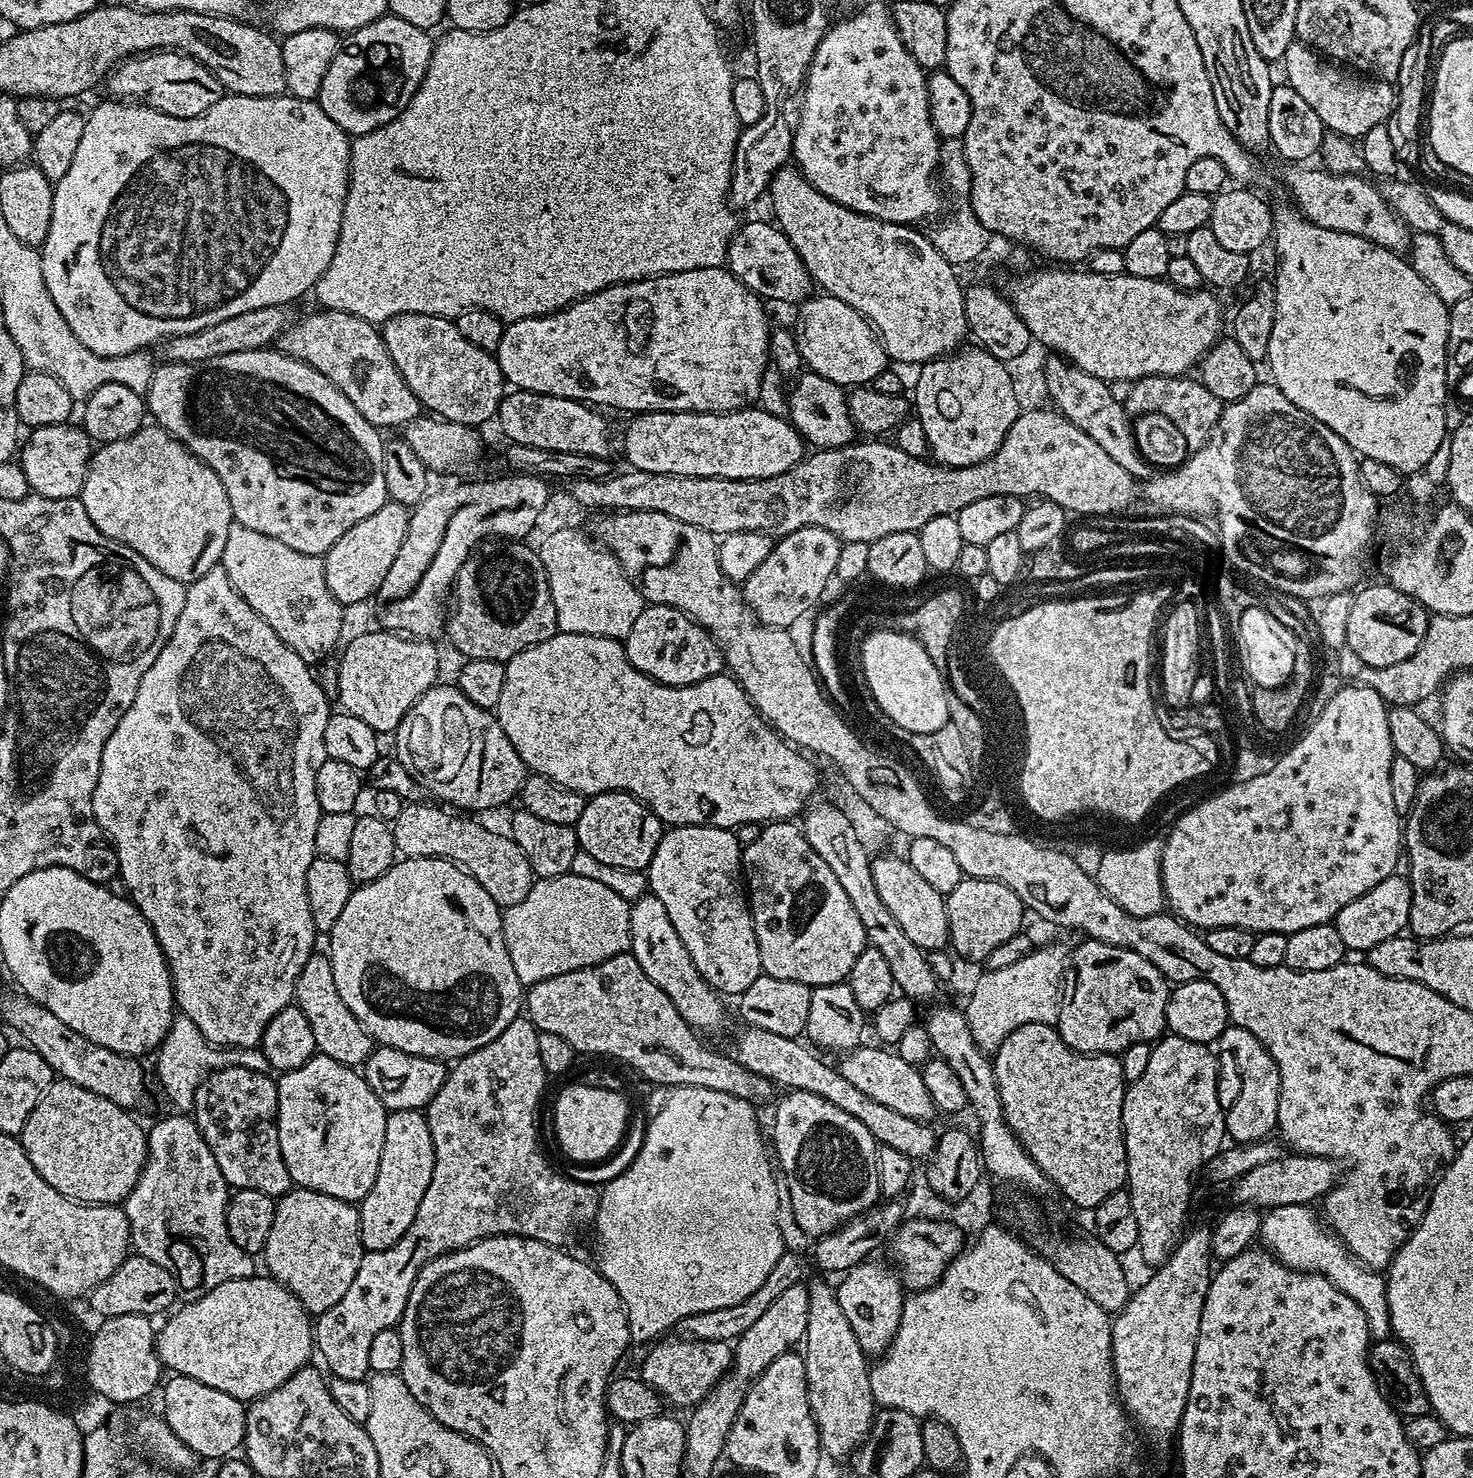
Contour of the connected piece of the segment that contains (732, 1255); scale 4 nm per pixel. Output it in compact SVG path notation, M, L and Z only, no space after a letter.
M673 1087L663 1111L647 1121L638 1158L634 1158L634 1162L630 1162L630 1166L625 1172L618 1174L618 1178L599 1189L600 1201L594 1221L596 1248L600 1251L598 1267L622 1298L624 1309L628 1311L630 1334L637 1345L647 1345L663 1337L667 1333L664 1331L667 1328L675 1329L683 1316L702 1314L706 1310L722 1310L724 1306L738 1306L740 1302L750 1298L750 1294L754 1294L754 1290L758 1290L762 1282L766 1282L770 1270L774 1270L778 1258L782 1255L782 1241L776 1221L778 1193L775 1190L774 1164L770 1159L765 1137L764 1140L760 1137L760 1128L756 1125L756 1116L752 1111L753 1105L748 1101L726 1094L722 1090Z

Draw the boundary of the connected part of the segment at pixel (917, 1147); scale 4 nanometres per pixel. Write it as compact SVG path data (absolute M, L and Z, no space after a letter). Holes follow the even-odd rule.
M747 1026L741 1027L736 1040L738 1048L734 1051L734 1059L742 1066L749 1068L754 1074L762 1074L774 1086L780 1084L784 1090L794 1092L809 1092L818 1094L818 1098L826 1098L826 1102L834 1102L838 1110L846 1110L875 1138L877 1145L885 1144L893 1150L906 1154L913 1162L923 1161L931 1157L938 1143L937 1133L932 1133L931 1123L906 1118L906 1114L898 1114L898 1110L890 1110L890 1106L882 1106L882 1102L874 1102L862 1090L857 1090L846 1078L842 1078L839 1067L827 1064L823 1055L817 1054L807 1043L801 1042L795 1036L774 1034L770 1030L758 1030ZM820 1055L820 1056L815 1056ZM924 1156L924 1157L923 1157Z

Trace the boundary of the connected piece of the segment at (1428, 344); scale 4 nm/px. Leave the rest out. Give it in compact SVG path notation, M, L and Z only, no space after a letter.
M1285 202L1284 205L1273 207L1272 210L1272 235L1274 237L1274 245L1276 244L1276 256L1280 261L1276 264L1276 280L1274 279L1274 287L1276 289L1276 313L1274 314L1274 330L1270 330L1270 350L1266 367L1272 371L1271 379L1276 387L1282 390L1282 394L1286 394L1286 398L1290 398L1290 402L1294 402L1294 406L1298 406L1302 410L1306 410L1306 414L1314 414L1314 418L1318 418L1318 422L1322 422L1326 426L1330 426L1330 430L1334 430L1334 434L1338 434L1338 438L1345 440L1352 448L1352 451L1359 454L1363 458L1375 458L1377 462L1386 462L1386 466L1397 468L1401 474L1408 472L1419 473L1426 466L1426 462L1430 462L1430 458L1436 451L1438 445L1446 439L1448 427L1446 426L1446 414L1444 407L1450 403L1450 385L1446 378L1446 358L1448 357L1448 313L1449 305L1442 302L1442 298L1438 298L1438 294L1434 294L1434 290L1430 290L1430 286L1425 280L1413 270L1411 263L1401 253L1391 252L1382 246L1378 246L1374 242L1370 242L1366 238L1358 238L1358 234L1346 234L1338 230L1326 230L1326 226L1318 226L1314 222L1310 222L1300 209L1293 206L1291 203Z

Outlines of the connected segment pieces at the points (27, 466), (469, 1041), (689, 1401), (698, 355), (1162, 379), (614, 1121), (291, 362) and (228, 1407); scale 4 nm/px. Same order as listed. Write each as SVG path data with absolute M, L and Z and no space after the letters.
M75 423L55 424L31 429L18 452L22 470L26 470L33 493L46 498L77 498L80 495L84 479L88 473L88 464L92 461L94 442L83 427Z
M400 858L393 864L382 878L374 878L374 882L353 887L350 898L346 898L346 907L338 922L334 922L332 931L327 933L328 949L326 955L330 962L330 970L334 970L334 987L350 1014L362 1022L362 1026L372 1035L377 1045L394 1050L406 1050L406 1054L414 1054L431 1060L455 1062L460 1057L486 1046L486 1042L494 1042L510 1022L514 1022L522 1012L522 985L518 974L514 974L514 962L510 962L510 954L506 950L506 938L502 934L502 909L500 905L482 890L482 886L463 868L451 864L449 860L438 858Z
M669 1338L657 1339L655 1343L647 1349L649 1352L645 1356L644 1361L640 1364L638 1376L645 1384L651 1386L667 1403L669 1400L670 1403L677 1404L678 1407L688 1410L699 1404L709 1390L723 1378L724 1373L731 1368L732 1348L729 1342L702 1342L701 1340L686 1340L683 1338L675 1338L676 1340L668 1339Z
M727 267L695 268L681 272L666 272L663 276L648 276L644 280L633 280L630 284L615 284L598 290L589 296L583 296L560 312L551 312L545 316L535 316L525 320L513 320L498 342L495 358L502 370L505 381L513 389L522 392L550 394L558 398L579 400L589 406L601 409L617 408L627 414L642 412L736 412L739 408L749 407L760 396L760 387L764 384L764 371L770 368L769 333L770 323L764 313L765 301L750 291Z
M1148 375L1146 378L1133 381L1128 409L1129 413L1136 418L1148 414L1164 415L1178 428L1187 447L1195 450L1212 437L1212 432L1216 429L1216 423L1224 410L1224 405L1225 401L1210 394L1210 390L1206 390L1206 386L1191 375Z
M568 1084L556 1096L556 1105L552 1108L552 1128L556 1131L556 1140L560 1148L574 1164L596 1164L606 1159L624 1139L628 1131L630 1117L628 1117L628 1104L620 1092L612 1088L599 1088L596 1084Z
M275 347L259 348L258 350L242 350L242 354L222 354L222 358L210 358L210 362L194 362L193 364L161 363L152 375L152 381L146 393L146 408L159 427L166 429L178 442L182 442L192 453L218 478L222 478L222 486L226 486L226 498L230 498L230 510L233 521L242 526L250 526L250 530L258 530L258 534L266 534L269 538L278 538L278 542L298 550L298 554L324 557L354 526L354 522L362 522L362 518L370 518L374 510L382 510L382 506L389 503L386 481L382 475L382 450L384 440L381 429L375 428L370 421L358 414L354 402L326 378L326 374L318 374L314 366L302 362L293 356L277 350Z
M175 1374L163 1381L162 1392L163 1388L163 1418L170 1430L174 1430L174 1434L178 1434L178 1438L182 1438L190 1450L194 1450L197 1458L204 1459L205 1456L211 1462L219 1462L241 1451L246 1430L245 1401L230 1398L230 1394L222 1394L222 1390L214 1390L214 1386L194 1382L194 1378Z

